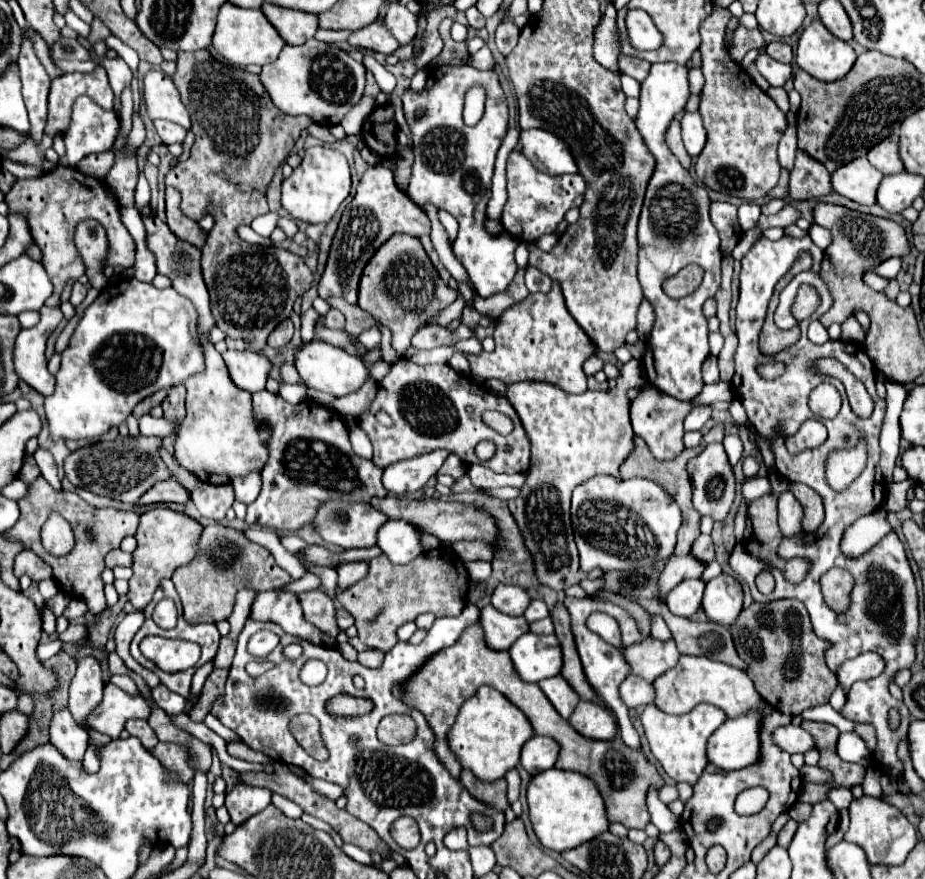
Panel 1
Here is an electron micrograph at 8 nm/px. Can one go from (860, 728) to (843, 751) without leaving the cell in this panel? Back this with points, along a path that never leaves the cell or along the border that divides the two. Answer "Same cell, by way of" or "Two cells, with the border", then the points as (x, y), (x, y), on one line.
Two cells, with the border (854, 730), (854, 733), (857, 733), (864, 739), (871, 752)

